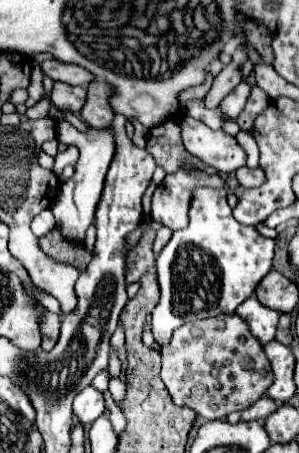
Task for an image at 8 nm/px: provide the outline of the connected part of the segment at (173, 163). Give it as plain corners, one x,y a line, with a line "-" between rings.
169,119
163,125
157,125
149,131
147,137
147,147
145,147
157,161
157,165
161,165
167,173
177,171
183,163
191,163
195,165
195,169
201,169
205,173
215,175
217,171
211,169
209,165
203,165
197,157
191,157
181,143
181,125
179,119

